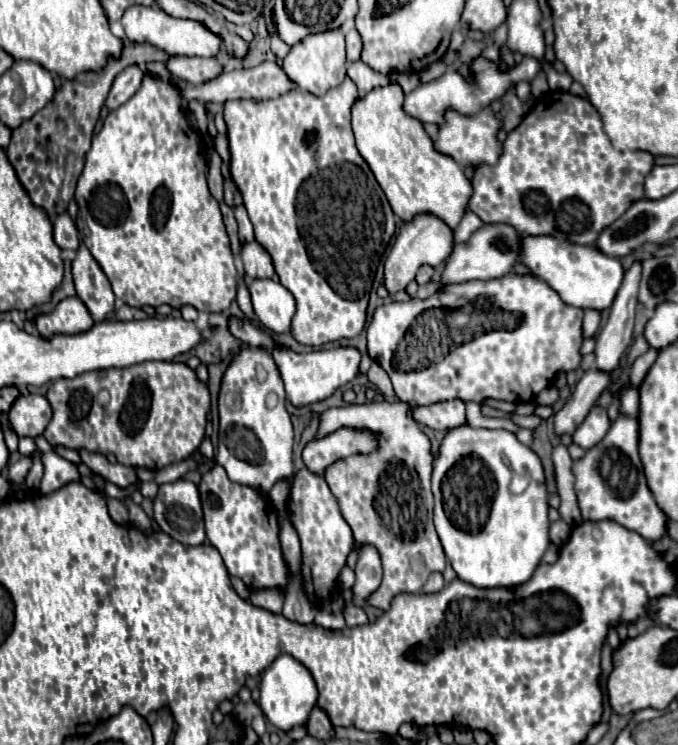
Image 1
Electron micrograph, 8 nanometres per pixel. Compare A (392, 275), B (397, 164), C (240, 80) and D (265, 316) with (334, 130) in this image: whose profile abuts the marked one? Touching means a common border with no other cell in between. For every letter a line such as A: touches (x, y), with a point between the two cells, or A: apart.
A: touches (392, 239)
B: touches (369, 165)
C: touches (260, 99)
D: touches (294, 300)

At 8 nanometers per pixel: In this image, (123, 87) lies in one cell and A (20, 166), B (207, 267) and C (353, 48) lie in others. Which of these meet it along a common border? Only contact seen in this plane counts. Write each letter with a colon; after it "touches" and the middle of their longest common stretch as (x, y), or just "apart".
A: touches (114, 78)
B: touches (130, 97)
C: apart

